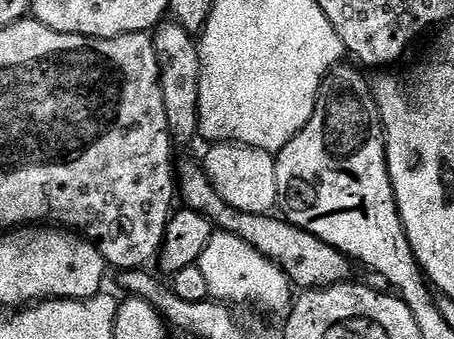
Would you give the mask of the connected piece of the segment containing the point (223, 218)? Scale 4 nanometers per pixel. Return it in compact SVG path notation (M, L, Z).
M184 161L180 165L179 162L175 166L174 172L176 174L178 197L182 202L183 208L193 209L194 211L198 211L200 215L206 215L217 230L232 233L238 239L250 243L252 247L257 249L262 255L266 255L268 259L275 263L288 276L288 280L292 282L297 290L325 289L327 285L339 285L347 282L351 278L348 276L351 275L354 265L349 257L342 251L330 247L330 243L318 239L313 233L307 233L305 229L291 225L287 219L281 219L279 216L276 218L276 215L272 213L243 213L234 207L230 207L230 203L226 203L222 199L222 195L218 195L218 191L214 191L214 183L210 183L208 173L204 170L203 164L196 162L195 165L192 161Z

